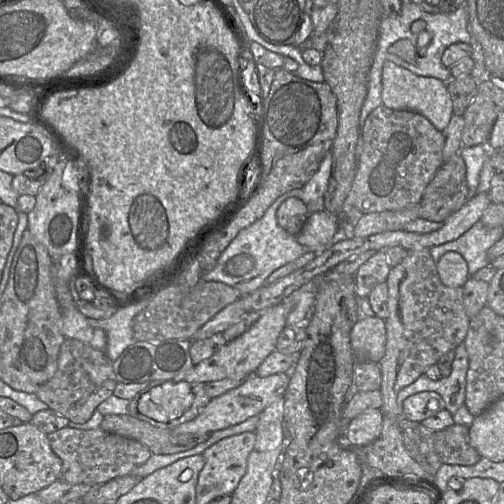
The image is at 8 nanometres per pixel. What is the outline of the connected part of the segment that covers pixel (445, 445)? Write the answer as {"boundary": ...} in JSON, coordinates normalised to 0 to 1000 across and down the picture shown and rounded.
{"boundary":[[[899,841],[865,857],[863,893],[877,919],[937,925],[954,911],[933,879],[931,851],[923,843]]]}

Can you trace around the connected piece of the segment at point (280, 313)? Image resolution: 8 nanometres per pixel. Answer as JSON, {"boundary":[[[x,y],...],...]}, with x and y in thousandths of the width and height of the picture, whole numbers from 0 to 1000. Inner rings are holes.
{"boundary":[[[567,597],[544,605],[522,619],[518,629],[482,663],[460,677],[450,679],[419,708],[385,724],[379,732],[361,738],[331,756],[369,756],[375,760],[413,760],[442,752],[462,752],[484,756],[498,744],[506,744],[508,734],[548,690],[554,663],[567,647],[567,633],[575,619],[575,605]]]}

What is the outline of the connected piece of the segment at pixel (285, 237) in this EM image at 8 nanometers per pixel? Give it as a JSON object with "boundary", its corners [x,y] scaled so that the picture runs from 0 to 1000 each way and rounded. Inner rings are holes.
{"boundary":[[[563,385],[532,411],[516,435],[478,456],[438,504],[425,532],[401,542],[399,556],[440,560],[470,573],[478,585],[492,585],[526,565],[530,550],[548,534],[603,504],[609,494],[550,440],[548,423],[562,399]]]}

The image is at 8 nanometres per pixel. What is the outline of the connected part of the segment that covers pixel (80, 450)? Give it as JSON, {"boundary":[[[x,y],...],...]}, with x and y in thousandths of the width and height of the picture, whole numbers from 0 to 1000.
{"boundary":[[[133,845],[95,861],[95,873],[109,901],[123,913],[117,950],[139,960],[200,962],[226,948],[258,940],[302,903],[286,881],[214,859],[198,847],[163,853]]]}

